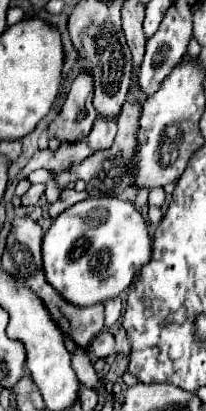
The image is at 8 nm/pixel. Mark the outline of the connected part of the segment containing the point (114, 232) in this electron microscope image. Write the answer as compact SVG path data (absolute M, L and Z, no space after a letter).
M89 197L53 221L43 235L41 253L49 285L69 303L89 307L121 295L131 285L135 273L151 259L151 237L133 203L117 197Z

